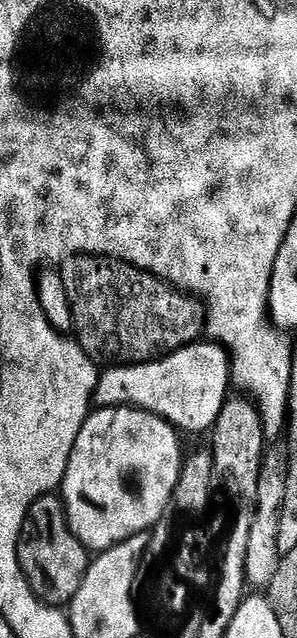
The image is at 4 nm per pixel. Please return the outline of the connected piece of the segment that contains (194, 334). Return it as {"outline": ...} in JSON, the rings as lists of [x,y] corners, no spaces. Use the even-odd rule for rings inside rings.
{"outline":[[[91,255],[66,258],[59,266],[58,272],[66,287],[66,295],[70,299],[75,340],[97,367],[157,361],[169,353],[201,340],[206,327],[205,306],[197,298],[177,291],[153,273],[145,273],[143,269],[127,265],[125,261],[115,261],[113,257]]]}

